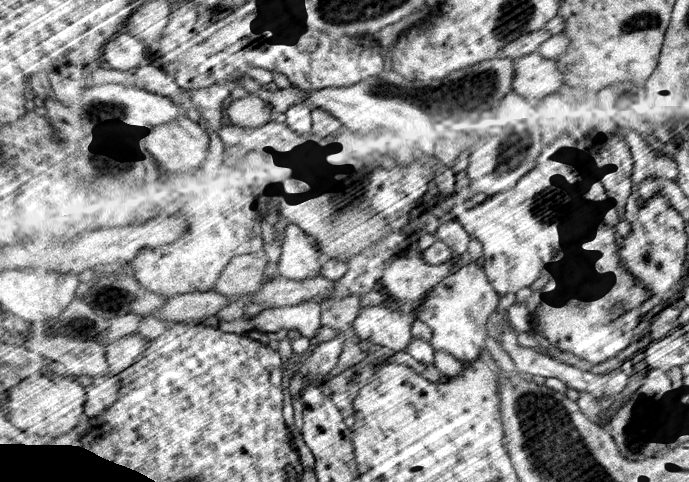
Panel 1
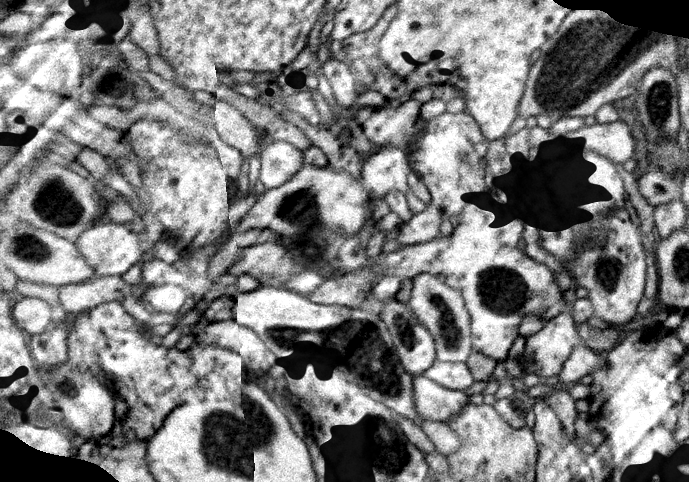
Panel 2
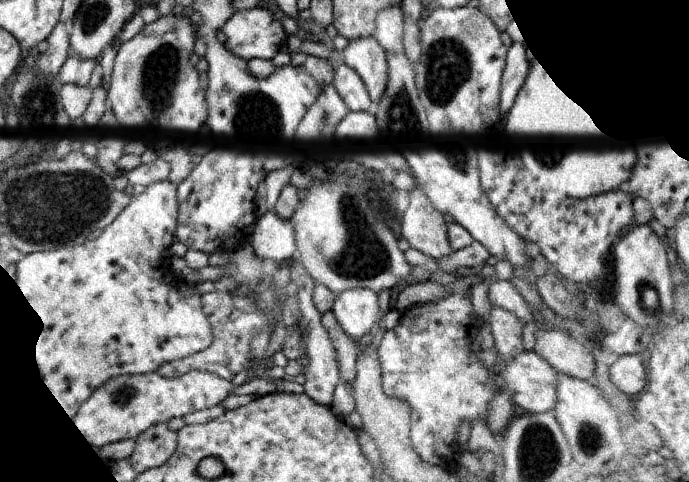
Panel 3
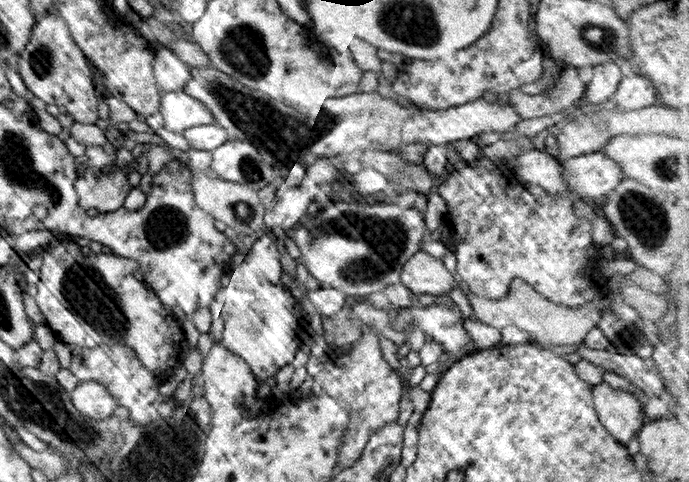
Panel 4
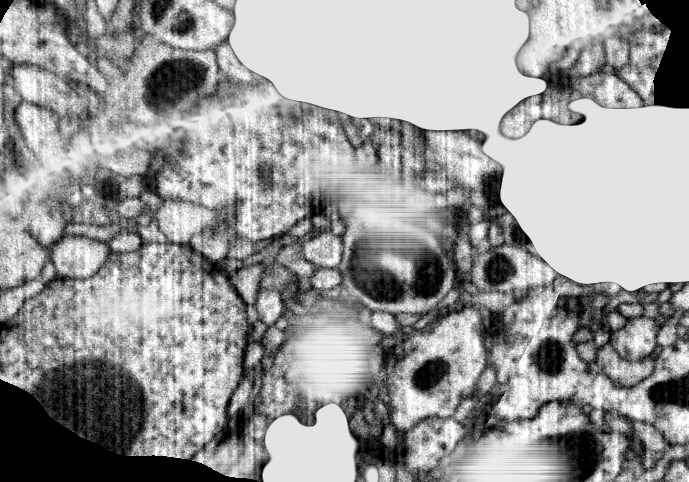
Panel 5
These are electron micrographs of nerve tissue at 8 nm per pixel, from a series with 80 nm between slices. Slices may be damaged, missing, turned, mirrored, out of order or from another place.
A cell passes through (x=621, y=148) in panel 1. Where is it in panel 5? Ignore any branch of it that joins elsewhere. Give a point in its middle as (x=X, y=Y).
(x=615, y=367)

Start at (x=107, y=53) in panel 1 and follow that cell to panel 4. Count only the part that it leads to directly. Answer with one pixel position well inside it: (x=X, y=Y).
(x=633, y=93)

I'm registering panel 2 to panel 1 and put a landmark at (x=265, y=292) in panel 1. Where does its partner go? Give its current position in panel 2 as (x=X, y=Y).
(x=259, y=116)

